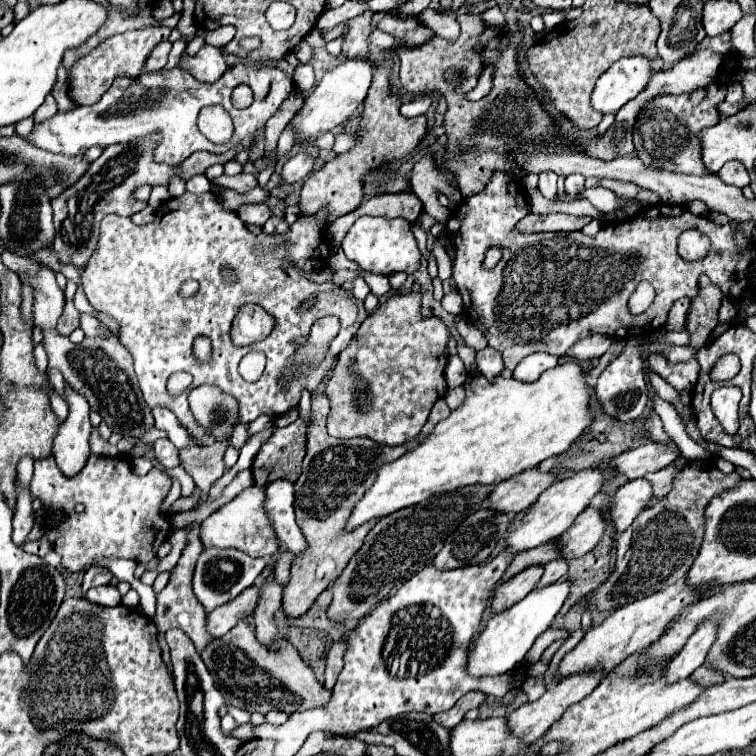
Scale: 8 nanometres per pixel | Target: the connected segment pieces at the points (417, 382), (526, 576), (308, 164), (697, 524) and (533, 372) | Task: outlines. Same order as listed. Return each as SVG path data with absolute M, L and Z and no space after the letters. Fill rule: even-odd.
M420 293L394 295L382 303L374 315L366 317L356 337L340 353L332 367L330 381L324 389L324 395L330 399L330 415L326 421L328 433L340 439L368 437L380 445L402 445L404 441L414 439L426 423L432 405L448 391L444 379L444 369L448 365L446 343L446 325L438 317L424 319L420 315Z
M532 565L532 569L524 569L522 573L512 577L510 581L502 583L492 597L492 611L494 613L506 611L508 607L512 607L520 599L524 599L536 587L536 583L540 581L542 571L544 569L540 565Z
M298 153L294 155L292 159L288 159L280 171L280 179L282 183L296 183L296 181L302 181L310 171L312 171L312 165L314 165L314 157L310 157L308 153Z
M714 459L686 461L682 469L676 471L670 493L652 507L644 509L636 521L616 537L616 571L592 595L588 595L588 603L592 603L598 611L612 613L626 603L658 593L684 579L688 565L692 565L700 549L704 535L704 509L708 501L716 493L736 485L736 481L740 481L740 475L736 471L724 475L716 467Z
M534 353L534 355L528 355L516 369L514 369L514 379L516 381L526 381L526 383L532 383L536 381L544 371L556 367L560 361L558 357L550 355L550 353Z

